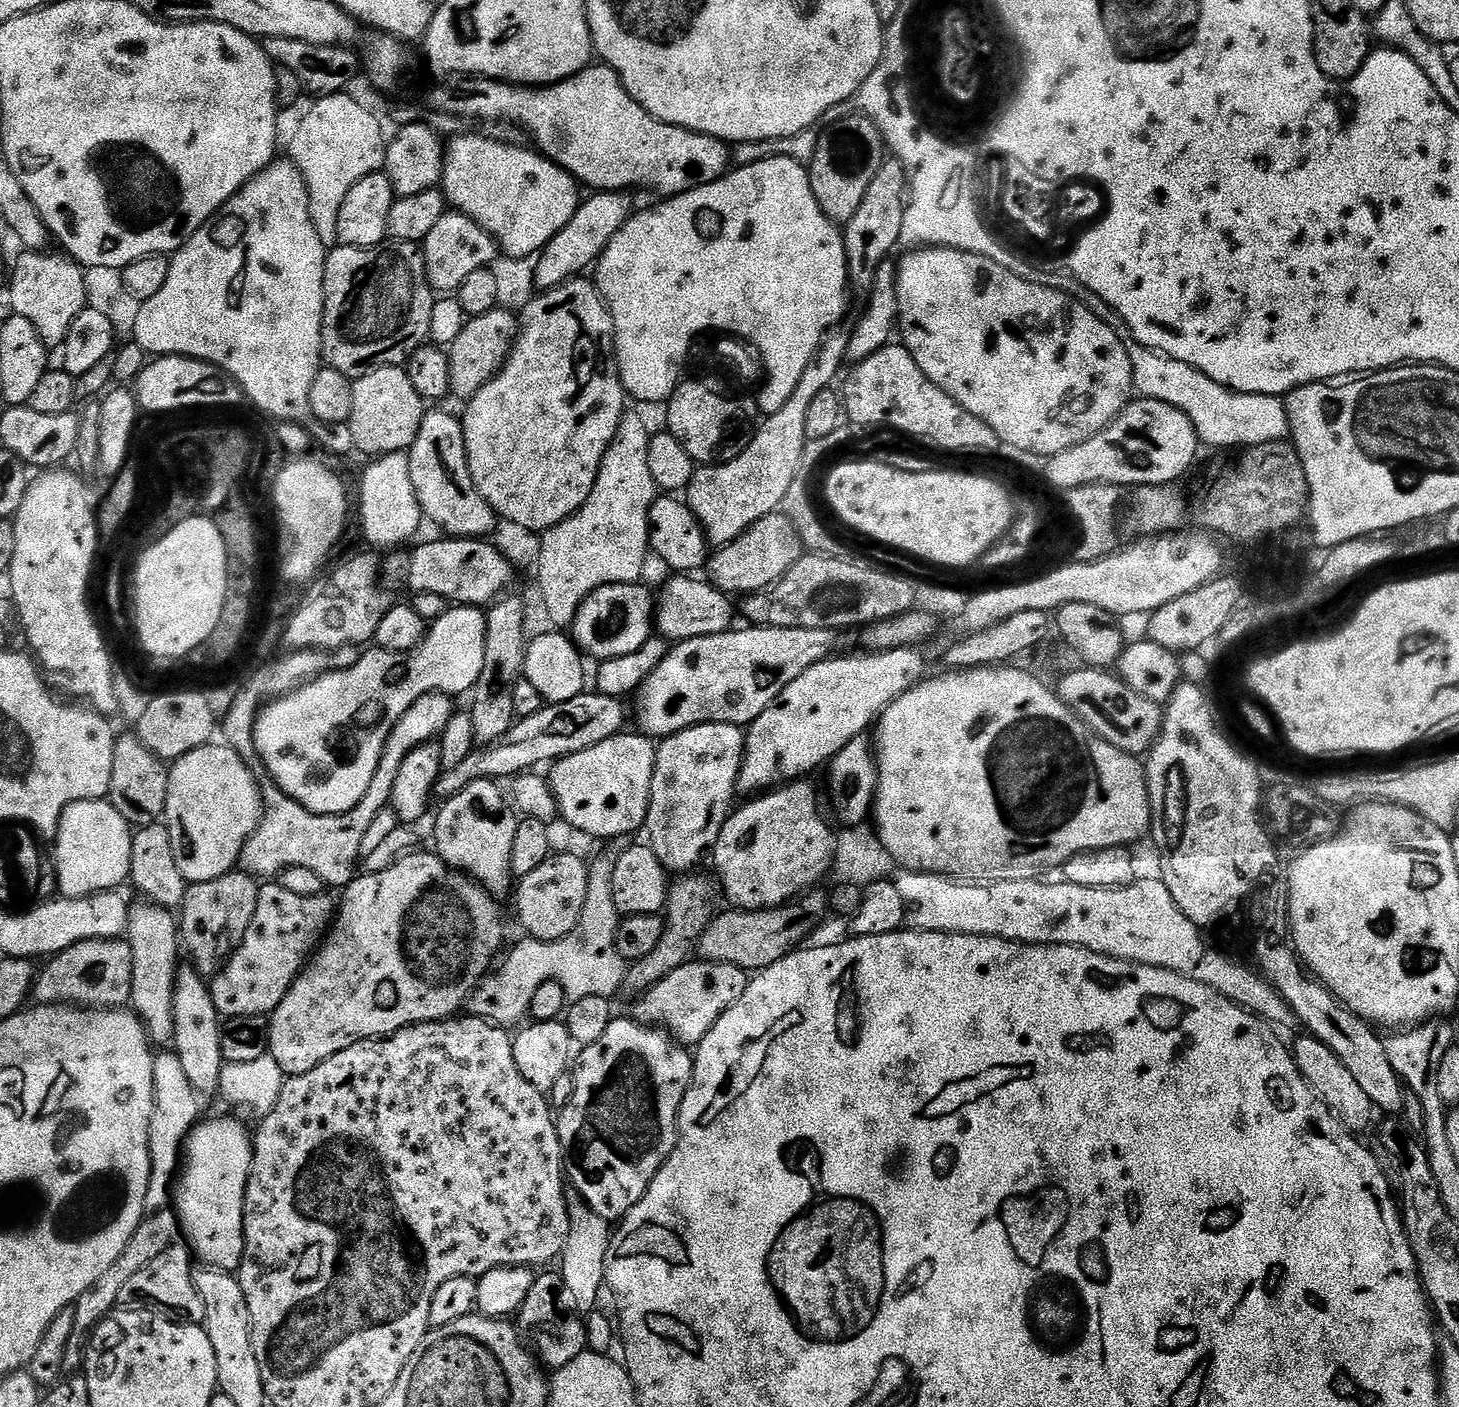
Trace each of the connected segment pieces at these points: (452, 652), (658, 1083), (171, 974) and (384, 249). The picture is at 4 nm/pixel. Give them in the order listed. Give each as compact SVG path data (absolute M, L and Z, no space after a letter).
M452 606L449 607L446 614L442 614L442 618L431 621L424 640L413 652L368 651L361 655L358 662L354 662L354 666L341 672L326 672L323 676L307 681L293 688L291 692L265 704L260 709L260 714L256 718L256 727L252 730L255 751L264 759L269 774L276 779L273 780L275 787L281 788L291 800L297 800L303 808L319 816L341 816L354 810L354 806L358 806L358 802L362 802L362 798L366 798L366 790L370 790L370 782L374 782L374 774L378 770L378 762L384 753L388 735L392 733L394 726L402 718L402 714L406 714L406 710L410 710L410 706L414 706L414 702L418 702L418 698L429 696L432 692L453 698L459 698L463 692L464 695L471 693L472 687L478 682L478 674L482 674L482 661L486 659L486 615L483 611L474 608Z
M613 1018L609 1022L602 1038L598 1039L598 1042L582 1048L578 1056L578 1063L574 1068L573 1096L569 1098L565 1108L559 1109L556 1129L560 1135L560 1151L564 1153L564 1168L566 1169L567 1179L570 1181L571 1187L573 1184L580 1191L581 1198L588 1203L589 1210L596 1215L593 1217L599 1218L604 1222L619 1222L628 1215L630 1209L648 1192L650 1182L656 1177L661 1166L668 1161L668 1155L676 1147L678 1125L680 1123L680 1107L684 1101L684 1095L688 1093L688 1087L692 1085L693 1063L693 1053L687 1047L677 1046L673 1037L667 1031L661 1030L656 1026L638 1024L631 1018L625 1018L625 1020Z
M147 902L133 903L130 907L126 939L134 958L132 975L131 1011L139 1016L148 1031L153 1045L168 1046L173 1043L174 1032L174 990L176 989L176 955L181 955L182 941L178 935L178 920L169 909Z
M388 242L378 248L337 246L331 249L324 258L324 317L322 318L322 346L320 347L323 363L327 367L338 370L338 374L346 374L353 381L360 376L365 376L367 372L374 371L375 368L395 368L407 365L408 359L418 351L421 344L429 339L431 334L430 322L437 299L437 293L433 292L426 274L424 253L415 244Z

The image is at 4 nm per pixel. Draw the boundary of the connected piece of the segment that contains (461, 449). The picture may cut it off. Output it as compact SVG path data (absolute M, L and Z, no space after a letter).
M425 411L424 421L418 430L418 438L414 438L411 448L407 451L410 462L410 482L414 482L414 494L420 503L420 511L432 524L441 528L441 533L452 538L488 538L498 525L498 517L482 498L482 494L474 486L468 455L466 454L466 442L464 441L464 425L459 415L451 416L448 412Z

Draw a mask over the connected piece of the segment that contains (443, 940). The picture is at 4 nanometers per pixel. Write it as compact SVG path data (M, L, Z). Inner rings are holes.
M413 850L407 856L401 856L399 860L392 861L390 867L384 872L357 875L349 882L348 887L343 889L344 904L342 900L335 913L334 927L331 929L330 935L304 965L300 975L290 986L286 998L282 998L282 1002L272 1011L268 1020L268 1052L274 1058L274 1062L278 1062L285 1077L306 1074L310 1070L314 1070L314 1066L326 1062L326 1058L363 1040L392 1036L398 1030L408 1028L412 1024L453 1019L471 1000L472 993L480 987L481 980L489 975L490 969L493 967L492 959L496 955L498 955L497 957L501 955L500 947L504 944L504 920L500 917L499 906L496 905L499 903L489 896L471 876L465 876L463 872L449 868L439 856L431 851L428 851L429 853L420 851Z

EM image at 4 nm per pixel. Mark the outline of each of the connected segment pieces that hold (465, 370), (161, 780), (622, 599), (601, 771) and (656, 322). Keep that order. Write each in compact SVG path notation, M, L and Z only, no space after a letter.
M498 307L490 314L471 317L458 334L458 338L455 338L446 348L451 395L457 396L461 402L467 402L474 394L478 394L478 390L482 390L482 386L486 386L486 382L493 380L508 358L517 331L517 313L506 308Z
M121 735L114 750L114 770L112 771L112 791L110 799L118 814L136 828L155 824L166 810L166 790L168 789L168 768L165 761L154 755L146 745L140 743L139 735Z
M637 582L611 584L594 590L594 594L578 606L578 614L570 626L570 636L585 657L597 662L634 654L654 636L653 589Z
M643 734L628 735L598 742L590 750L564 756L551 765L552 799L570 827L600 840L628 836L645 827L657 745Z
M788 156L770 157L769 160L754 162L752 165L744 167L737 167L735 170L729 171L727 174L720 177L719 180L703 184L700 188L695 188L689 192L684 192L680 196L670 196L659 201L661 204L656 204L653 208L648 208L645 212L637 211L635 214L629 216L628 221L622 226L622 230L618 230L618 234L614 234L614 238L606 246L606 250L600 256L598 263L595 265L594 283L596 289L600 292L605 304L608 305L608 313L612 316L612 343L616 354L616 365L620 371L620 380L624 383L624 391L629 397L632 396L636 400L641 400L644 404L656 404L659 402L667 402L672 396L672 391L675 390L677 384L681 383L682 375L680 376L680 368L682 372L682 365L689 359L690 349L693 347L695 338L699 332L708 332L712 334L727 334L729 337L735 338L737 341L745 340L748 344L753 344L756 347L758 355L764 359L764 368L768 371L768 385L764 388L764 393L760 396L760 404L764 407L763 415L765 417L774 414L777 408L784 406L790 398L790 394L794 393L794 388L798 386L798 380L802 377L802 373L806 371L806 366L810 365L814 358L816 351L819 350L820 344L824 341L824 335L831 331L832 328L837 327L841 323L840 319L848 312L848 292L850 293L850 281L848 279L848 259L846 258L846 246L844 245L843 231L837 225L833 224L832 219L829 218L822 210L822 206L818 206L818 198L814 198L814 190L812 183L808 177L808 168L803 163L792 160Z

